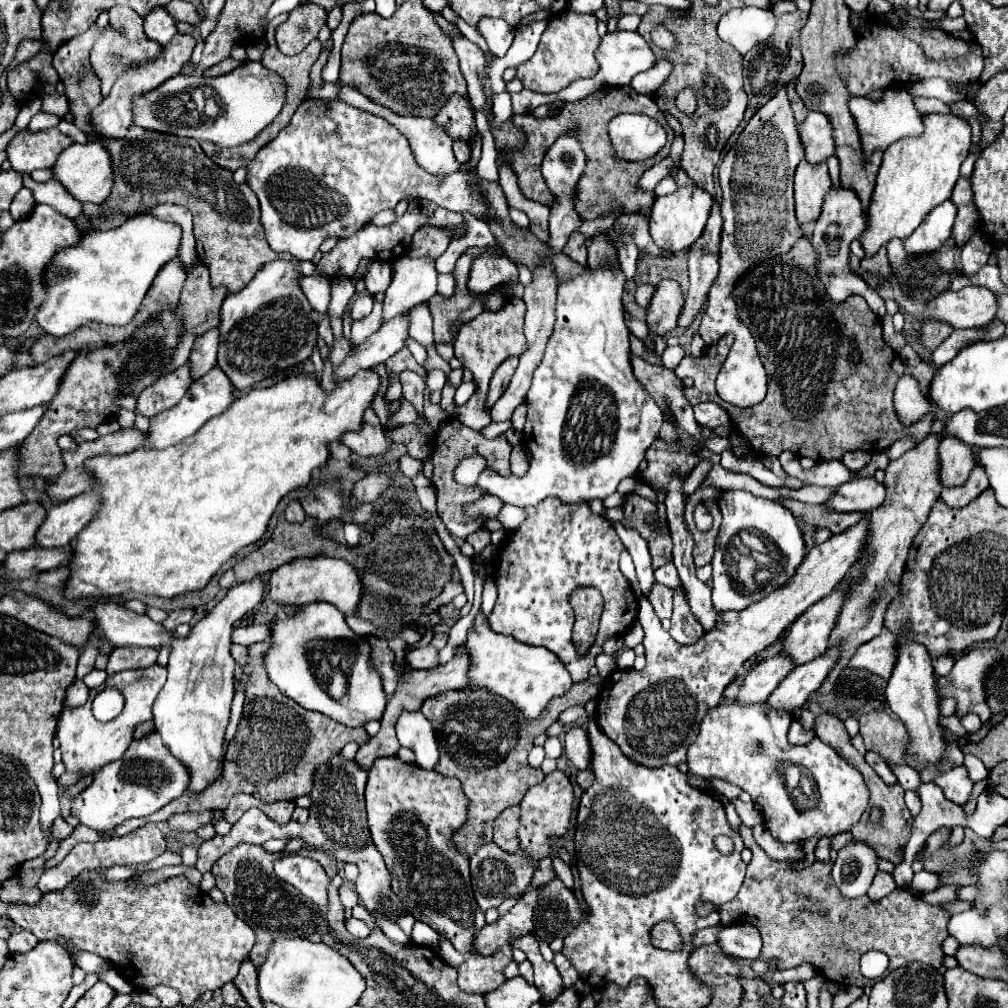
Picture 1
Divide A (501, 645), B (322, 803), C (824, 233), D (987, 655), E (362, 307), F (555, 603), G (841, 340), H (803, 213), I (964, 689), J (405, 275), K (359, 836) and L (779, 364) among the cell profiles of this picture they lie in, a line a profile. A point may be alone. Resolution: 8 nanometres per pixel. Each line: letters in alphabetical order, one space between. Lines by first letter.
A
B K
C
D I
E
F
G L
H
J

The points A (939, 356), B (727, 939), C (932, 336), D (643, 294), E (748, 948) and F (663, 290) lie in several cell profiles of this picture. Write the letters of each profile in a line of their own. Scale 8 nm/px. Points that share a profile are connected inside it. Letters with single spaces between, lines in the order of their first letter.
A
B E
C
D
F

